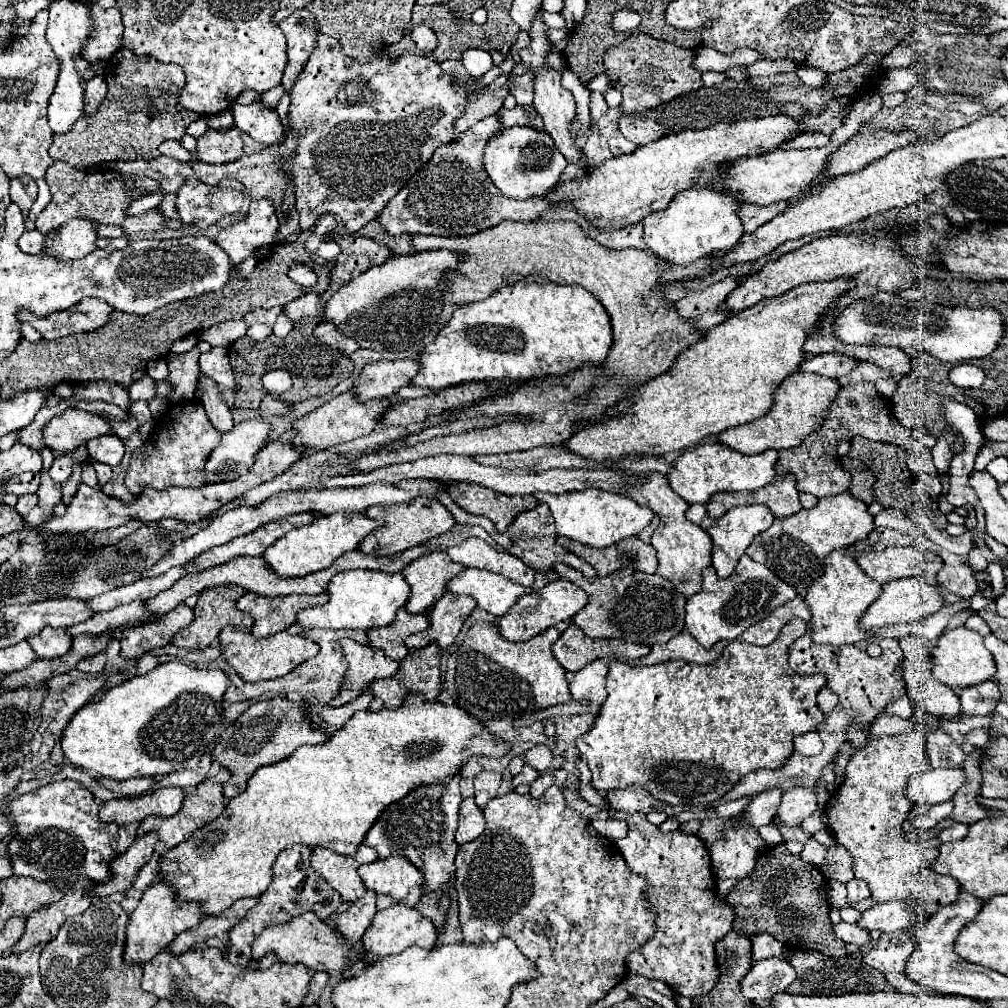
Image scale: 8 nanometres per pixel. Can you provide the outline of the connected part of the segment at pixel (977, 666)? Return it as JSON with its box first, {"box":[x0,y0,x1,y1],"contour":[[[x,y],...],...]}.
{"box":[931,627,997,689],"contour":[[[957,627],[941,633],[937,645],[931,651],[931,665],[933,665],[933,677],[953,689],[955,687],[965,689],[971,685],[985,683],[997,671],[993,655],[983,645],[983,637],[977,631],[971,631],[967,627]]]}

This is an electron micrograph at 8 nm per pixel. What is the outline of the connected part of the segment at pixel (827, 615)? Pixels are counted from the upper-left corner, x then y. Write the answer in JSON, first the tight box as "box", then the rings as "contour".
{"box":[805,549,881,645],"contour":[[[837,549],[825,559],[825,573],[811,585],[805,595],[805,603],[811,609],[811,627],[813,627],[813,641],[815,643],[829,643],[829,645],[845,645],[857,643],[867,637],[881,637],[881,629],[865,631],[859,625],[859,619],[867,611],[867,607],[881,595],[881,585],[869,579],[861,567],[851,557],[851,549]]]}

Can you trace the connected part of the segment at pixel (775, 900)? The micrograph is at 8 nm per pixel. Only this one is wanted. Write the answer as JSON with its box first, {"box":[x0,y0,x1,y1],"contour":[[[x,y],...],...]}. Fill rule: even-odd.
{"box":[727,845,845,957],"contour":[[[785,845],[765,847],[749,877],[741,879],[727,895],[727,901],[735,909],[733,929],[741,935],[753,937],[757,933],[769,933],[777,941],[795,947],[817,951],[823,955],[845,957],[845,943],[835,937],[829,919],[829,901],[825,879],[817,865],[805,863],[799,855],[791,855]]]}

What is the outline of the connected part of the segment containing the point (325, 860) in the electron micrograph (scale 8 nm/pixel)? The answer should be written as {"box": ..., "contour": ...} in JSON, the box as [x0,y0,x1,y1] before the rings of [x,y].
{"box":[311,845,377,901],"contour":[[[361,845],[357,849],[357,855],[353,857],[337,855],[331,849],[315,847],[311,865],[343,897],[343,901],[355,901],[365,893],[365,885],[357,873],[357,867],[363,863],[373,863],[377,859],[377,851],[369,845]]]}

